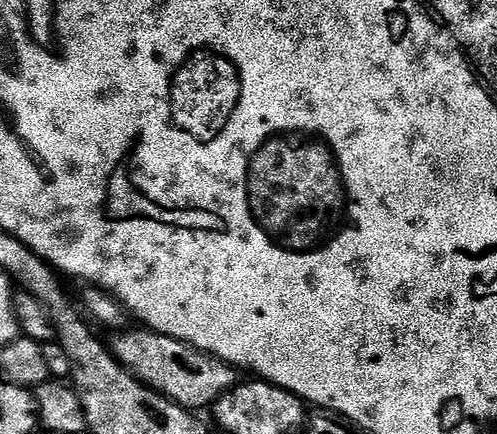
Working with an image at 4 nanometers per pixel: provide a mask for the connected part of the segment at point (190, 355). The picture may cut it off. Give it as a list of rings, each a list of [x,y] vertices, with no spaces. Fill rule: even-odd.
[[[130,327],[124,331],[114,334],[115,337],[109,341],[109,352],[132,377],[136,377],[142,385],[166,397],[169,401],[174,401],[183,409],[200,411],[199,409],[210,410],[221,395],[225,395],[233,386],[240,384],[241,373],[229,362],[223,361],[220,357],[214,357],[211,353],[206,353],[200,349],[194,349],[191,345],[186,345],[183,341],[178,341],[172,337],[166,337],[160,333],[153,333],[146,327],[135,327],[139,329],[131,330]]]

